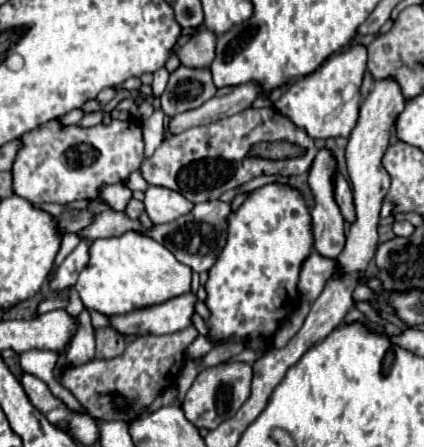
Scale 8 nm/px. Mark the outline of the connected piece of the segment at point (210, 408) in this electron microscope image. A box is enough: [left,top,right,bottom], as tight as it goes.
[182,363,252,429]

